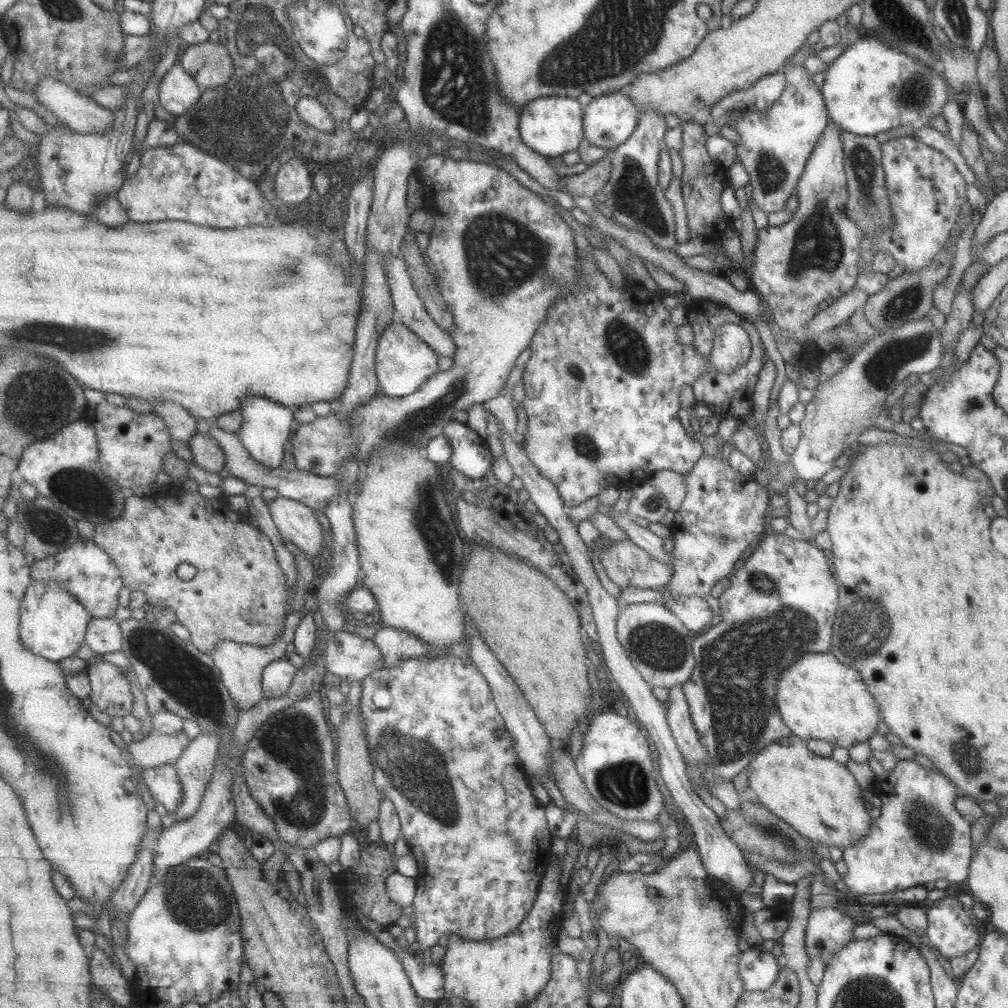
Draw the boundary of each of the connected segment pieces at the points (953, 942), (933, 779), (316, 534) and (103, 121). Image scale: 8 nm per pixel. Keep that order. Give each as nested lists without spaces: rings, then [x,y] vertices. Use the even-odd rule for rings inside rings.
[[[943,897],[926,909],[926,935],[941,956],[963,956],[980,943],[982,933],[971,924],[957,897]]]
[[[872,757],[867,764],[875,775],[872,791],[881,801],[880,814],[870,820],[867,834],[861,840],[843,849],[844,857],[840,868],[846,888],[858,894],[881,894],[911,886],[923,886],[925,882],[934,882],[937,878],[945,878],[948,882],[963,882],[973,854],[970,822],[954,807],[954,799],[959,796],[959,791],[938,771],[919,766],[913,759],[898,760],[889,772]]]
[[[278,495],[271,502],[270,511],[285,541],[295,544],[309,557],[321,556],[321,552],[327,550],[325,533],[316,510]]]
[[[46,76],[38,86],[38,103],[77,133],[105,134],[116,124],[116,114],[93,97],[73,90],[62,80]]]

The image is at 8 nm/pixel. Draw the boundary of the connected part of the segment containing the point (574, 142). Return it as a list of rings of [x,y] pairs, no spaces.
[[[553,94],[528,102],[520,110],[520,129],[525,144],[539,154],[557,158],[576,151],[583,138],[583,114],[585,105],[577,98]]]

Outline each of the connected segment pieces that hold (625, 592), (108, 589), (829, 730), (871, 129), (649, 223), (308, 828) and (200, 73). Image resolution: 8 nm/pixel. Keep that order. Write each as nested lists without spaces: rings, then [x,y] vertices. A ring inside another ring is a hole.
[[[719,449],[715,456],[701,455],[684,479],[686,495],[669,526],[674,543],[670,552],[673,564],[670,582],[661,589],[643,590],[629,585],[620,588],[616,597],[620,608],[651,601],[663,604],[669,597],[679,595],[697,595],[703,599],[717,580],[732,574],[747,545],[768,530],[771,491],[755,483],[752,474],[735,472],[727,461],[722,461]]]
[[[92,538],[79,539],[73,546],[32,564],[34,582],[53,583],[68,590],[95,618],[115,617],[119,608],[119,592],[126,586],[120,568],[111,555]]]
[[[803,654],[787,666],[777,684],[775,684],[775,705],[783,724],[791,735],[806,741],[807,739],[829,742],[832,748],[849,749],[857,742],[866,742],[876,732],[877,723],[881,721],[875,699],[865,690],[858,672],[853,668],[837,662],[831,654]]]
[[[865,33],[863,37],[857,37],[853,42],[843,49],[843,52],[835,58],[829,66],[825,68],[825,78],[820,88],[822,92],[822,97],[824,100],[825,108],[828,112],[829,120],[833,121],[841,131],[847,131],[859,136],[873,136],[877,132],[887,132],[891,128],[897,128],[898,126],[910,124],[913,128],[917,125],[928,126],[930,118],[942,114],[943,105],[948,101],[950,96],[948,95],[948,84],[946,83],[946,78],[944,75],[939,73],[934,73],[929,67],[926,67],[921,61],[918,61],[912,56],[906,55],[904,52],[899,52],[897,49],[893,48],[889,43],[873,36],[871,34]]]
[[[654,110],[641,112],[639,122],[629,138],[610,152],[612,169],[609,181],[592,199],[596,205],[603,203],[610,208],[611,216],[618,224],[641,232],[661,249],[671,250],[676,242],[675,220],[671,205],[658,183],[658,154],[667,129],[662,114]]]
[[[319,691],[271,716],[259,730],[243,754],[243,772],[247,786],[257,802],[276,822],[281,841],[295,849],[315,848],[327,838],[341,837],[353,826],[348,796],[340,784],[336,733],[327,720]]]
[[[210,41],[191,45],[180,63],[200,82],[203,89],[220,87],[236,71],[228,47]]]

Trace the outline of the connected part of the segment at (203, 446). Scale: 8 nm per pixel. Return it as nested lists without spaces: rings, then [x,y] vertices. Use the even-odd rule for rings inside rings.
[[[197,433],[189,444],[193,452],[193,458],[199,466],[212,473],[219,473],[219,470],[226,466],[225,450],[211,434]]]

